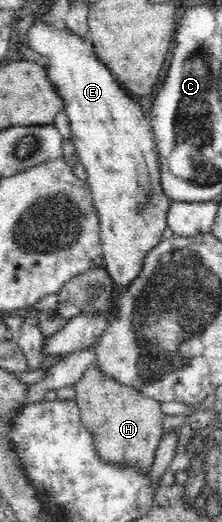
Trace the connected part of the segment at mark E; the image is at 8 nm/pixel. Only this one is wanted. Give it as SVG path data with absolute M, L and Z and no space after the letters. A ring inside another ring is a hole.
M47 16L44 21L42 19L34 19L33 25L29 28L27 35L27 41L29 46L33 48L39 55L43 57L49 58L49 63L45 66L45 70L47 70L47 74L49 80L53 83L53 86L56 88L59 96L63 98L64 109L66 115L69 117L71 136L70 140L75 144L75 151L77 153L78 161L81 162L87 172L87 183L89 184L89 188L91 188L91 195L93 196L93 204L95 204L95 209L97 209L97 214L99 215L99 233L101 238L102 245L102 255L103 259L105 259L105 269L109 272L110 278L113 280L115 291L117 292L117 297L114 303L116 303L116 307L113 306L110 309L110 312L101 312L97 313L84 313L81 315L76 315L72 317L65 324L65 327L55 333L55 335L51 335L51 337L45 338L45 343L43 343L43 354L52 355L54 357L62 357L65 354L75 353L83 350L84 348L89 348L93 345L97 345L100 341L101 335L103 335L103 331L109 327L109 322L117 317L117 313L119 313L119 295L137 279L137 275L141 273L141 267L143 267L143 261L145 261L145 257L147 257L147 253L159 245L159 241L163 239L163 231L167 229L167 219L168 212L171 203L171 199L166 195L164 189L162 188L162 183L160 182L160 161L159 161L159 152L157 151L155 136L151 131L152 127L149 121L145 118L145 111L143 111L143 107L139 105L139 103L135 103L125 91L121 90L116 79L111 74L111 70L105 66L105 64L96 57L95 52L93 51L92 43L88 43L82 37L77 37L68 27L64 30L59 30L54 26L53 19L51 16Z

